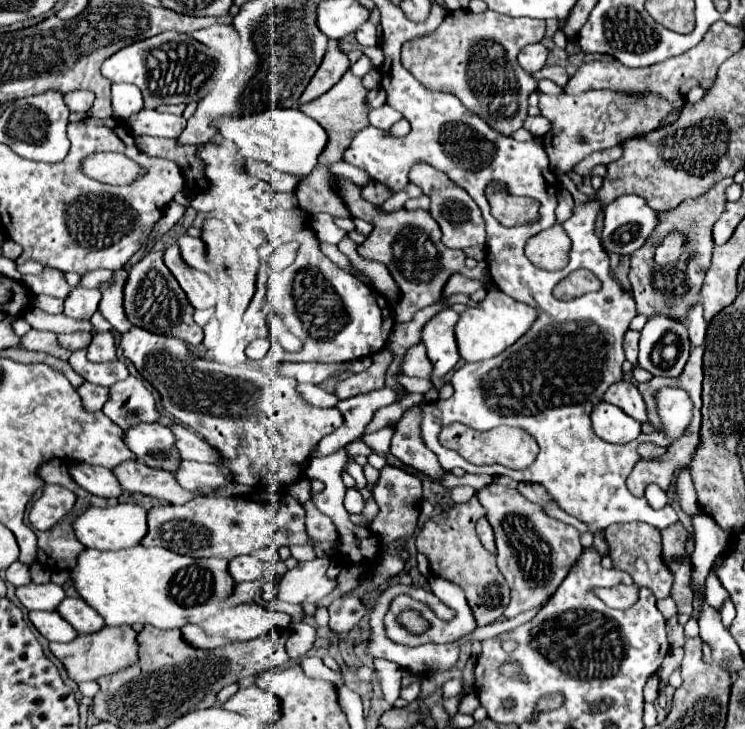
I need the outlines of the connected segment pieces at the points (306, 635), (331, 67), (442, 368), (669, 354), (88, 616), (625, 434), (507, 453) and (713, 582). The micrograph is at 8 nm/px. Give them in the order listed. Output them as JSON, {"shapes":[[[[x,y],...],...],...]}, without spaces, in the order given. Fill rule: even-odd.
{"shapes":[[[[299,622],[299,624],[291,624],[291,638],[287,640],[287,652],[293,660],[299,660],[301,656],[305,656],[313,644],[315,644],[315,628],[311,624]]],[[[329,40],[323,62],[321,62],[319,70],[315,72],[313,80],[309,82],[309,86],[305,88],[305,92],[301,94],[299,102],[307,104],[315,98],[319,98],[321,94],[325,94],[331,86],[335,86],[343,78],[343,74],[349,70],[349,66],[351,66],[349,58],[345,52],[341,52],[339,40]]],[[[451,308],[439,312],[427,326],[423,328],[423,344],[427,348],[427,356],[433,362],[433,376],[445,376],[459,360],[457,340],[455,340],[455,324],[459,314]]],[[[653,314],[639,340],[639,366],[653,376],[679,376],[689,358],[691,342],[683,322]]],[[[65,598],[57,612],[79,632],[79,634],[91,634],[97,632],[105,626],[103,618],[91,608],[87,606],[87,602],[83,598]]],[[[599,402],[591,412],[591,420],[595,434],[611,444],[627,444],[641,434],[641,422],[635,422],[609,402]]],[[[449,424],[439,432],[439,442],[459,452],[471,464],[503,464],[507,468],[527,468],[535,460],[535,454],[539,452],[539,448],[535,446],[535,440],[529,434],[523,434],[523,430],[509,428],[509,426],[477,432],[463,424]]],[[[709,572],[709,576],[707,576],[707,580],[705,580],[705,598],[707,598],[707,604],[711,604],[711,606],[715,606],[717,610],[721,608],[721,604],[723,604],[723,600],[729,596],[727,594],[727,590],[723,588],[723,584],[719,582],[719,578],[715,578],[715,574],[713,572]]]]}

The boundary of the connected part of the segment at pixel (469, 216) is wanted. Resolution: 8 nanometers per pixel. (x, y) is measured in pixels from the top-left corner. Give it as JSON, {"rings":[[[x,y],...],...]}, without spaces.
{"rings":[[[415,164],[409,178],[413,184],[417,184],[423,190],[423,194],[427,194],[431,198],[429,214],[441,226],[443,244],[447,248],[467,248],[467,246],[483,248],[486,246],[485,222],[483,222],[481,210],[477,208],[477,204],[469,198],[469,194],[463,188],[459,188],[455,182],[451,182],[451,178],[445,172],[439,172],[427,164]]]}

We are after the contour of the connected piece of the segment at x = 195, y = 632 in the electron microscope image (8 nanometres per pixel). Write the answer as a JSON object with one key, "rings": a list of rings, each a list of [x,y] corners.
{"rings":[[[187,624],[181,628],[183,640],[195,648],[219,648],[223,644],[227,644],[229,640],[219,638],[219,636],[207,636],[201,632],[201,628],[197,624]]]}

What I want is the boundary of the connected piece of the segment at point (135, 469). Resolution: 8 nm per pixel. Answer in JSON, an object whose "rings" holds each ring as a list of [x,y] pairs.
{"rings":[[[125,462],[123,466],[117,466],[115,476],[119,478],[123,490],[139,492],[169,504],[185,504],[197,494],[191,494],[183,490],[173,474],[163,474],[161,470],[151,470],[149,466],[143,466],[143,462]]]}

